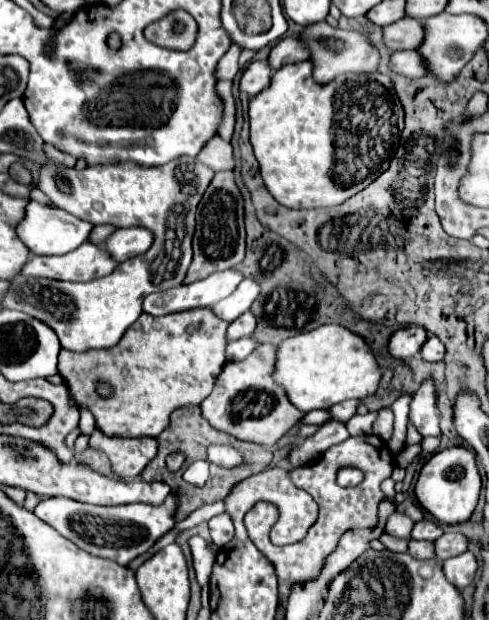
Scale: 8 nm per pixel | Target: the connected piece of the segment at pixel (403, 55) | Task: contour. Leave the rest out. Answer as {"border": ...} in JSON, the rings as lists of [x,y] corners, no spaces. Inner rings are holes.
{"border":[[[398,50],[390,56],[390,70],[394,74],[406,76],[406,78],[420,78],[426,76],[426,66],[422,58],[414,50]]]}

